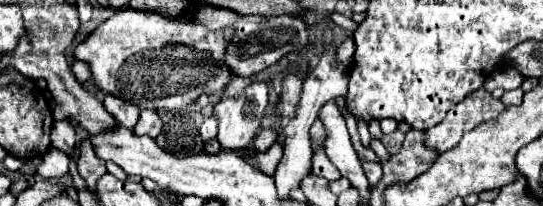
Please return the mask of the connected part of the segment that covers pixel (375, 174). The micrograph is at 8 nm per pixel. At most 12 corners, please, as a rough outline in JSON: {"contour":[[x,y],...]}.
{"contour":[[361,161],[361,167],[369,179],[369,185],[381,179],[381,165]]}

